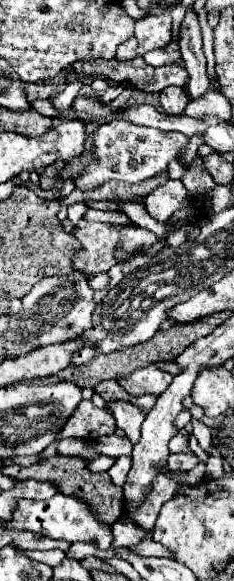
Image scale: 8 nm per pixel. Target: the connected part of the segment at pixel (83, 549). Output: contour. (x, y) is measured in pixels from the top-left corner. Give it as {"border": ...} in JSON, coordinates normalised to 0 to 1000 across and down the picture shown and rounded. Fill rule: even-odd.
{"border":[[[325,933],[308,936],[308,943],[282,950],[282,957],[316,960],[316,964],[350,964],[368,957],[410,957],[410,960],[479,960],[479,947],[419,947],[393,936],[359,936],[359,933]]]}

